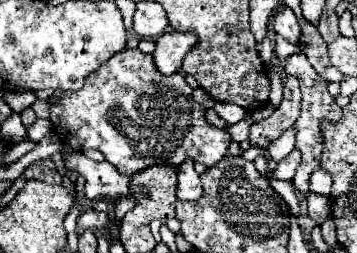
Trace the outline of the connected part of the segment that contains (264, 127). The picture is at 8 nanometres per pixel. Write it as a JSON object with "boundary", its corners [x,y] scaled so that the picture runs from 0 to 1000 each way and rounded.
{"boundary":[[[810,304],[793,344],[787,415],[748,470],[703,494],[703,565],[748,581],[759,557],[782,549],[810,502],[821,502],[826,470],[838,462],[838,415],[843,415],[838,320],[826,304]]]}

